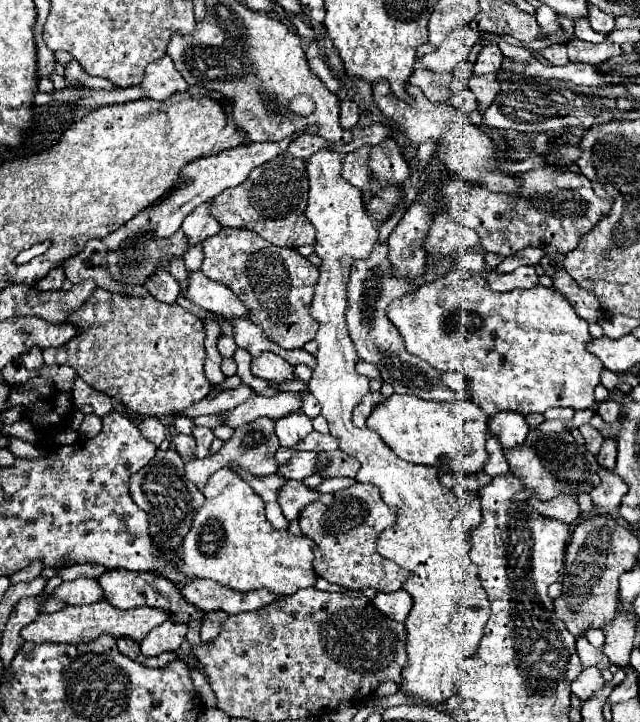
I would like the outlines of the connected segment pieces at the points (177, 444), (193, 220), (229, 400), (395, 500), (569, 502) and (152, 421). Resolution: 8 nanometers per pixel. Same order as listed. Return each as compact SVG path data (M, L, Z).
M175 433L171 437L171 447L183 457L183 461L191 461L193 453L195 453L195 441L191 435L179 435Z
M203 203L201 207L197 207L193 213L189 213L185 217L185 221L181 225L181 229L189 237L189 243L191 245L199 245L209 235L215 235L215 233L221 231L219 221L213 219L213 215L209 213L209 205L211 203Z
M241 383L237 389L225 389L221 391L213 401L205 401L201 399L199 403L191 405L189 409L185 409L183 413L189 417L199 417L199 415L209 415L209 413L225 413L229 409L235 409L239 403L245 403L249 397L253 397L253 393L257 393L253 387Z
M325 147L317 151L311 159L307 159L307 165L305 165L307 177L309 177L309 203L307 203L305 215L317 229L315 253L323 259L319 267L321 277L319 277L319 283L315 285L315 295L311 303L311 315L321 325L315 337L315 341L319 343L319 351L317 351L317 367L313 369L313 377L309 381L309 391L321 403L321 415L329 423L329 433L339 441L339 449L355 457L361 463L361 469L355 479L359 483L371 483L379 487L381 499L391 509L397 511L397 525L381 533L381 537L377 539L377 551L381 555L393 555L395 563L411 571L411 577L403 583L403 589L409 591L413 597L413 609L405 621L409 665L403 669L401 689L411 693L415 699L437 705L457 695L457 683L465 679L465 659L471 657L479 649L483 627L489 619L489 599L485 597L485 591L477 583L477 567L471 563L471 557L469 557L469 551L471 551L469 539L473 531L465 533L461 529L453 529L453 515L461 511L461 505L457 497L453 495L453 491L449 491L447 487L439 483L437 471L433 467L403 461L381 441L381 437L375 431L365 429L365 427L359 429L351 421L353 409L361 403L365 393L369 393L369 379L355 373L355 365L359 357L357 357L357 351L353 349L353 341L345 325L345 307L347 307L345 287L349 281L349 271L351 271L353 261L369 257L371 247L377 241L377 225L371 221L371 217L365 211L363 193L341 177L343 157L345 157L343 153L337 153L335 149Z
M559 495L553 501L539 501L539 499L529 499L529 507L533 507L537 513L543 517L559 519L563 523L575 523L579 517L579 507L577 507L577 497L575 495Z
M147 417L143 419L143 423L139 425L139 431L143 437L147 437L153 445L161 445L161 441L165 439L165 427L157 417Z

